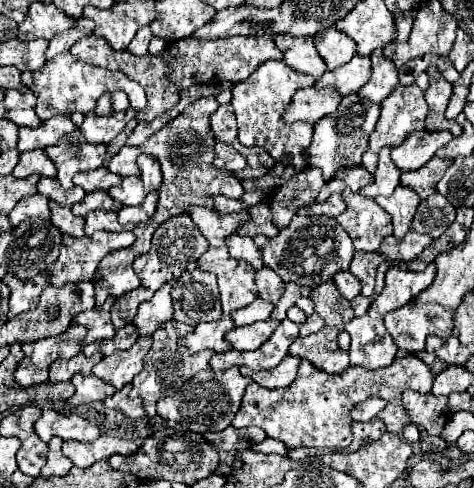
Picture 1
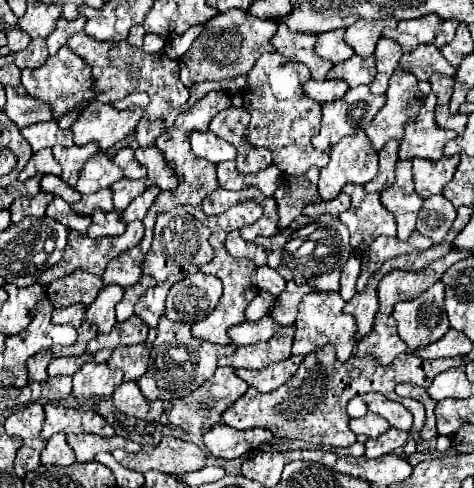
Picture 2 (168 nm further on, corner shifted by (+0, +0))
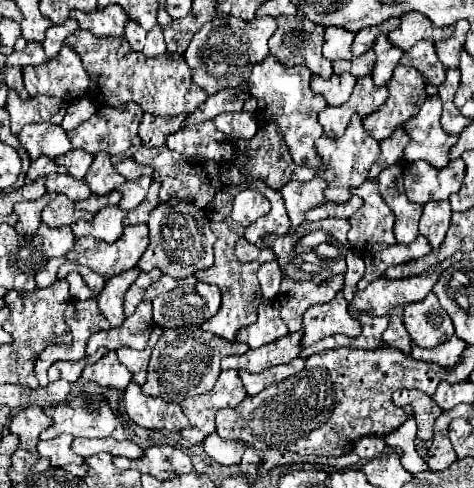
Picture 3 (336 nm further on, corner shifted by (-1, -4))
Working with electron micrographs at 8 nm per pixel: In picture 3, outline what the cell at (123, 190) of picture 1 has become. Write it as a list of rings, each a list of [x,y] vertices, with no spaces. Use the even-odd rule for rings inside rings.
[[[142,177],[138,181],[126,181],[122,187],[120,187],[120,193],[122,193],[122,199],[120,199],[120,209],[124,211],[132,211],[138,203],[142,203],[142,199],[146,197],[148,193],[148,187],[150,187],[152,179],[150,177]]]

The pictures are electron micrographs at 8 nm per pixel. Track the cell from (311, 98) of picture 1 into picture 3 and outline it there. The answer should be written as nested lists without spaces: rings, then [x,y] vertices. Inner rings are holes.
[[[332,75],[330,79],[318,79],[314,77],[310,87],[316,95],[322,95],[328,105],[342,105],[350,99],[350,93],[356,85],[356,79],[352,75]]]

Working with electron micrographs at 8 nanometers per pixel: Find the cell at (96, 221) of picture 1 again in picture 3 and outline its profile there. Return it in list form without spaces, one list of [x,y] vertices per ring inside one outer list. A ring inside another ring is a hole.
[[[106,207],[106,209],[98,211],[92,219],[90,235],[96,239],[102,239],[106,243],[114,243],[124,233],[124,217],[126,217],[126,213],[118,207]]]

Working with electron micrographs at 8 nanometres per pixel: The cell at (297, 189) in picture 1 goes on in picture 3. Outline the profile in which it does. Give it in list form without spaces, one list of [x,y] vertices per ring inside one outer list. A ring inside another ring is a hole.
[[[314,177],[312,181],[290,181],[286,183],[280,193],[284,197],[286,209],[288,209],[288,217],[290,217],[290,231],[294,233],[298,229],[298,225],[304,221],[304,213],[308,209],[314,209],[322,203],[326,203],[322,191],[326,187],[326,181],[322,177]]]

